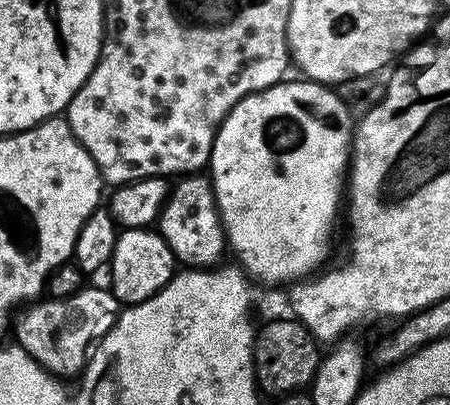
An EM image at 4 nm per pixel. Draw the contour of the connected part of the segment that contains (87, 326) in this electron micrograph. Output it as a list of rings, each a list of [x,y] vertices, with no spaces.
[[[104,286],[84,288],[66,300],[47,298],[23,312],[17,328],[17,345],[55,377],[79,375],[85,366],[89,346],[113,328],[117,306],[113,294]]]

